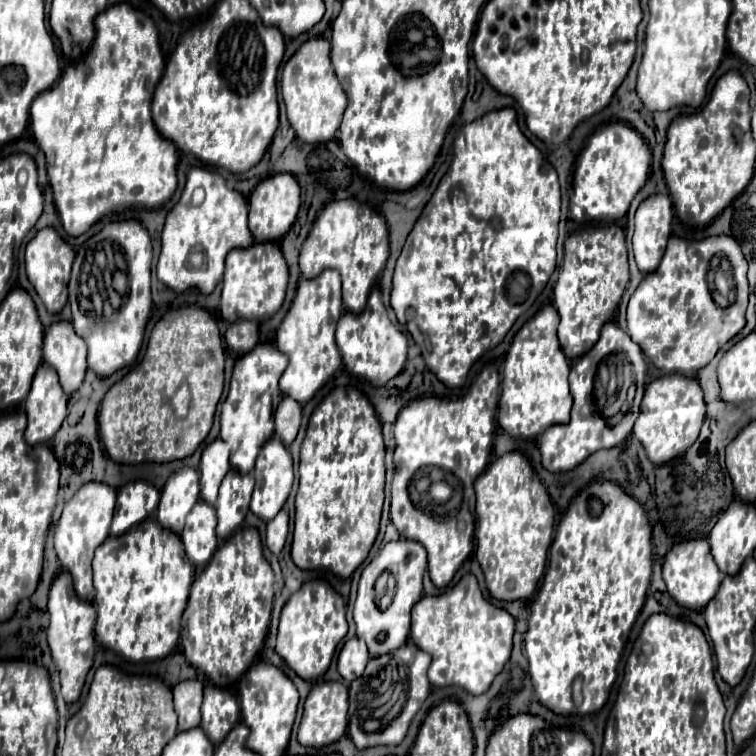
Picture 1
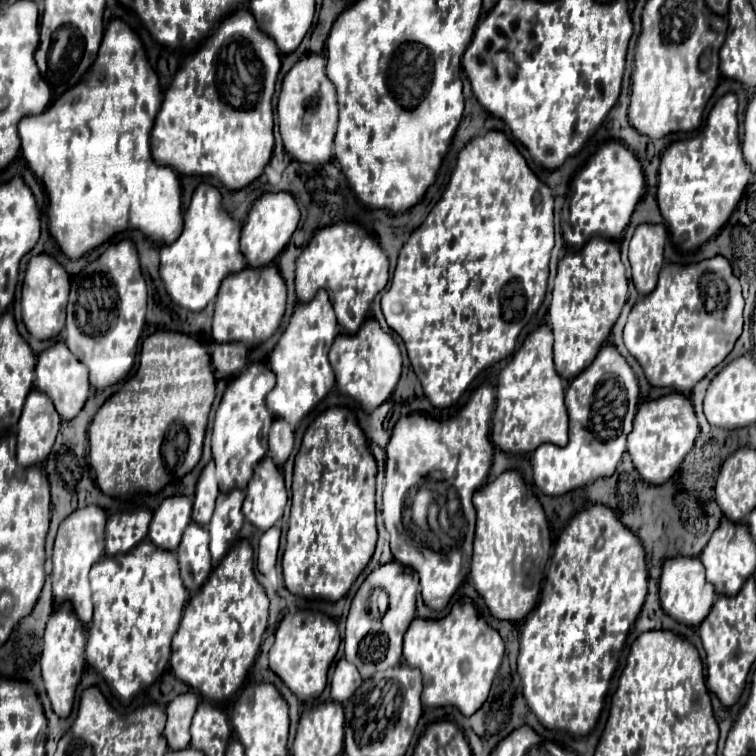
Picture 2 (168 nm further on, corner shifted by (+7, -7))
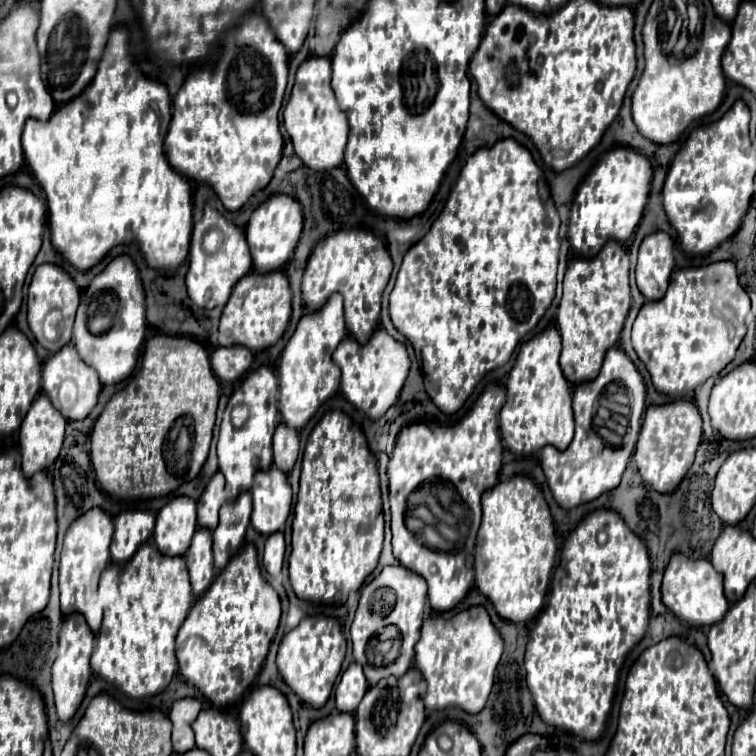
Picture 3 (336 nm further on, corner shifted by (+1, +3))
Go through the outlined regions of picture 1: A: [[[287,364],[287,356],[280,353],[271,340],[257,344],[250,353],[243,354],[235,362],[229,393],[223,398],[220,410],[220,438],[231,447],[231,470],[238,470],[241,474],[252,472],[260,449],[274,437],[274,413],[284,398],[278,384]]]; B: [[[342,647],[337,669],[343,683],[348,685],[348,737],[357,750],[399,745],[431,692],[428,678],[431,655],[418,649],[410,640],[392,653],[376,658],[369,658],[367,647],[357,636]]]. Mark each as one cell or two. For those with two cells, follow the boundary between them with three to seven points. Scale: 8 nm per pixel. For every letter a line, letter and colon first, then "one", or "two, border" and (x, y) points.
A: one
B: two, border (370, 658), (363, 669), (363, 673), (348, 685)

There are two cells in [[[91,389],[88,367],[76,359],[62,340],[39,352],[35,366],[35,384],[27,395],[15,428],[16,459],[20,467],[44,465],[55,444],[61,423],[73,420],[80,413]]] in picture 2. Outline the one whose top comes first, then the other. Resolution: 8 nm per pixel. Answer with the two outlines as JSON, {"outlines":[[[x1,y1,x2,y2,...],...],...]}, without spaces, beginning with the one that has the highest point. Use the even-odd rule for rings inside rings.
{"outlines":[[[62,340,37,355,33,387,52,399,56,411,63,421,73,420,80,413,88,399,89,391,92,389,89,383,88,367,76,359,68,345]],[[33,387,15,428,16,459,20,467,44,465,62,422,52,399]]]}

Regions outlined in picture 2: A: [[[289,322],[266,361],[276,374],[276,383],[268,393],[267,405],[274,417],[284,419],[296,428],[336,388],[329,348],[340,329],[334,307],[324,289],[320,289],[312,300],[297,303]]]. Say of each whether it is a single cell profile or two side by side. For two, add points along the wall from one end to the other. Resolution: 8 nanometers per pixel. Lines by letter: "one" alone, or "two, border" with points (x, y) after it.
A: one

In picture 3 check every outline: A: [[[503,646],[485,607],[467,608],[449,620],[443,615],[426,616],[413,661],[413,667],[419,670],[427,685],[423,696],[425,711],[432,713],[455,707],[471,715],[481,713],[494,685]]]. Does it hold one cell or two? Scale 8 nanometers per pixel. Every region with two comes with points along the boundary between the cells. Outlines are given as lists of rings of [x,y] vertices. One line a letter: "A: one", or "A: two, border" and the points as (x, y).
A: one

